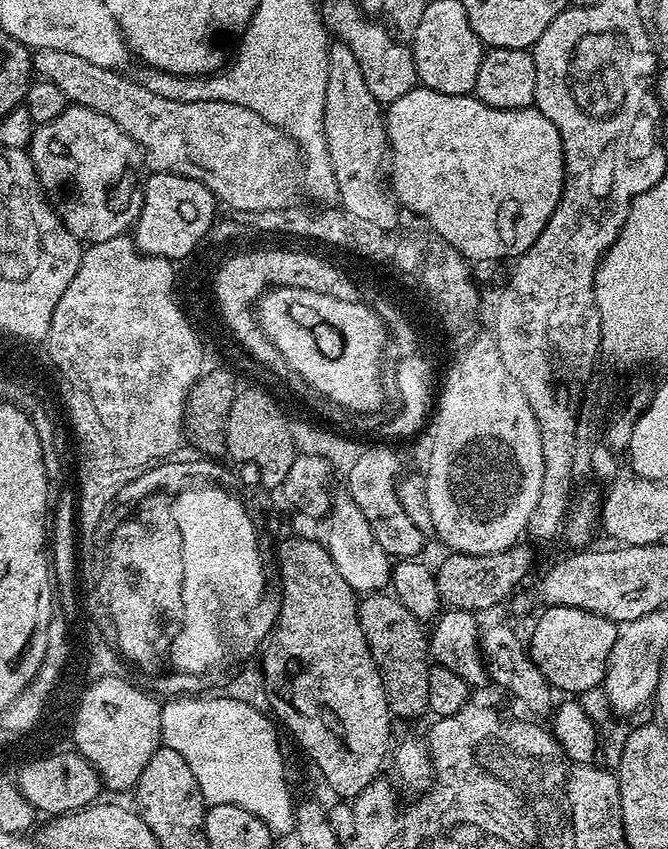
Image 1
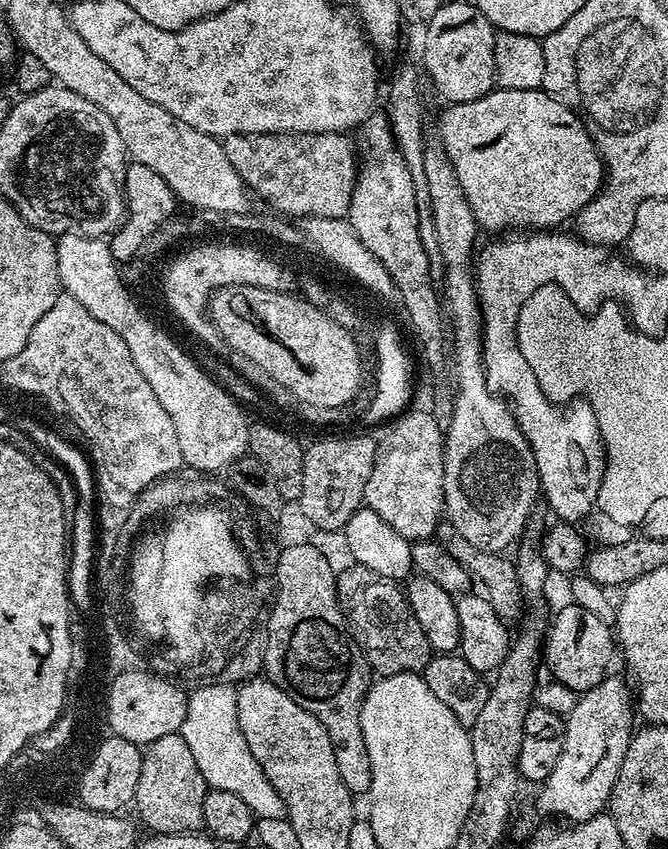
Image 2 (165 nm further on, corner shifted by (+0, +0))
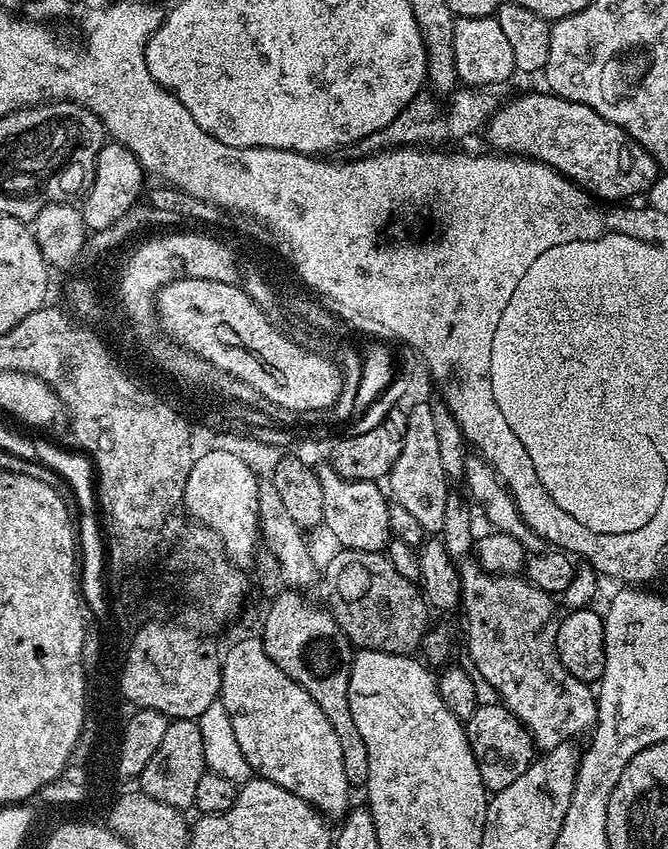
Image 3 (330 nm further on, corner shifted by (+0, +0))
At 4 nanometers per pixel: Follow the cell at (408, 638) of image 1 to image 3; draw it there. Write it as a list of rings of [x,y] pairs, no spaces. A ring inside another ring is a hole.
[[[337,551],[326,565],[326,580],[327,576],[332,587],[330,611],[357,649],[407,656],[425,643],[430,609],[424,593],[394,570],[384,552]]]

